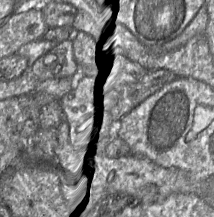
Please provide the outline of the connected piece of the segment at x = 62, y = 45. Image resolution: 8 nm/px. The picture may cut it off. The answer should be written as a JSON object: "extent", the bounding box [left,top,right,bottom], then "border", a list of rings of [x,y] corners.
{"extent":[31,40,78,81],"border":[[[64,40],[35,60],[31,72],[38,81],[72,77],[78,72],[72,40]]]}

